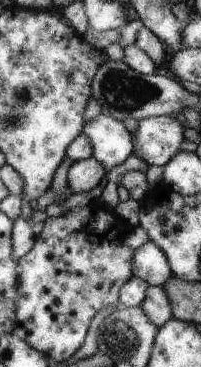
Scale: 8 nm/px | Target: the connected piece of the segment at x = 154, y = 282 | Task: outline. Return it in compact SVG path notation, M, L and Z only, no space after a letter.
M149 240L134 251L134 276L143 279L149 286L165 285L174 276L166 254L155 242Z

